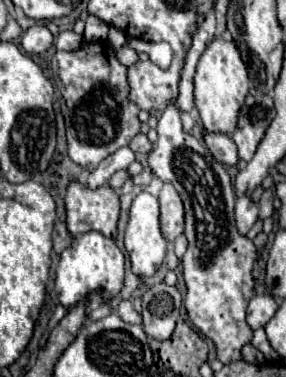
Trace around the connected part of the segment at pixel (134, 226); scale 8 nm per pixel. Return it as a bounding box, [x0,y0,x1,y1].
[124,191,168,277]

